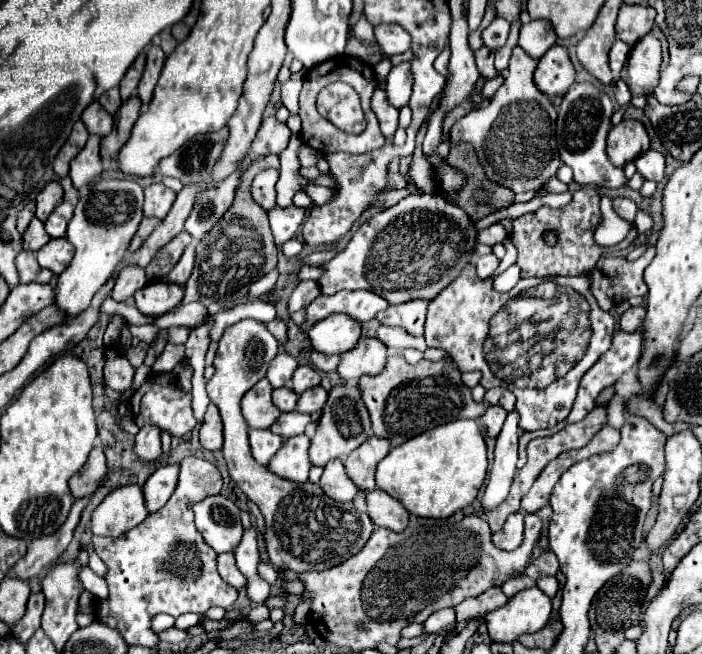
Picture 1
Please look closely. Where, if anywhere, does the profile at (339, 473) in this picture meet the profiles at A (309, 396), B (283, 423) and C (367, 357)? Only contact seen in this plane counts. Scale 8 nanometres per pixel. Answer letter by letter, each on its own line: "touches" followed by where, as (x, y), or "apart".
A: apart
B: apart
C: apart

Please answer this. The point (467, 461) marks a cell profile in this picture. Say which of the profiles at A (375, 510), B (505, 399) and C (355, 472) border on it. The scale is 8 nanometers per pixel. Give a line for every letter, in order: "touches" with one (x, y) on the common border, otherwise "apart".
A: touches (395, 499)
B: apart
C: touches (376, 467)

